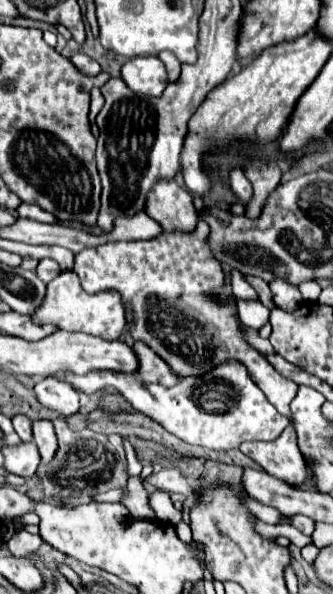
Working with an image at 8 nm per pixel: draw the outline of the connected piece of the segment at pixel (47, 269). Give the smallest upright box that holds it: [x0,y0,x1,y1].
[36,258,60,283]

